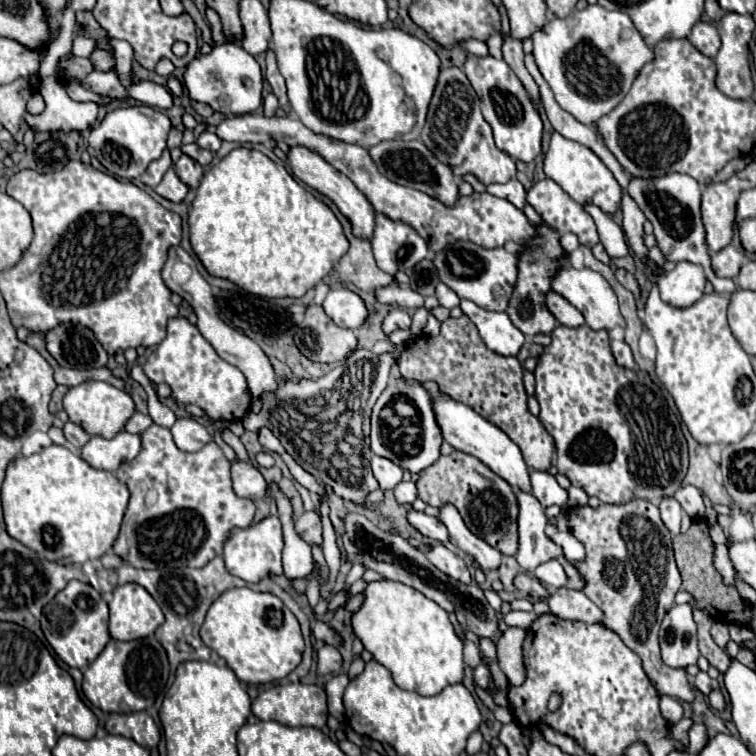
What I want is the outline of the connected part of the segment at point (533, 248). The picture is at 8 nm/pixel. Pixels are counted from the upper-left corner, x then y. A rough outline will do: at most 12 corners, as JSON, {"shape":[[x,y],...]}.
{"shape":[[535,224],[517,256],[507,314],[525,334],[551,334],[551,272],[565,268],[561,234]]}

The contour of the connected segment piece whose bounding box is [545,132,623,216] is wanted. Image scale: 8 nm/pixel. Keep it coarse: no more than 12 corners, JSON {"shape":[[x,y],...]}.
{"shape":[[553,132],[545,174],[579,204],[619,210],[619,182],[585,144]]}

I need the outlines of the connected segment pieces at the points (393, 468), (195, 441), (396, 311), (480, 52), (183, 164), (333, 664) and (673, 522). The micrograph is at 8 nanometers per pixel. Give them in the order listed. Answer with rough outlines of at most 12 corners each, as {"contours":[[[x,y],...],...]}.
{"contours":[[[373,456],[371,468],[381,490],[393,490],[403,480],[403,468]],[[179,418],[171,434],[183,452],[197,452],[211,434],[195,418]],[[393,308],[383,320],[387,336],[395,330],[409,330],[411,316]],[[465,40],[467,48],[473,56],[489,56],[489,48],[481,40]],[[185,154],[175,162],[175,172],[197,190],[203,168]],[[331,646],[319,650],[319,674],[341,670],[343,658]],[[675,498],[659,504],[661,520],[669,532],[681,532],[681,504]]]}

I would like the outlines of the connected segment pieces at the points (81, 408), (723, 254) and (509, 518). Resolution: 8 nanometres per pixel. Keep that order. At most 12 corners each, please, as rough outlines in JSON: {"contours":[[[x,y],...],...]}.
{"contours":[[[97,380],[63,406],[91,436],[117,436],[135,412],[127,392]],[[729,244],[711,254],[719,278],[739,274],[743,252]],[[441,456],[419,498],[451,502],[475,536],[515,556],[517,498],[481,460]]]}

